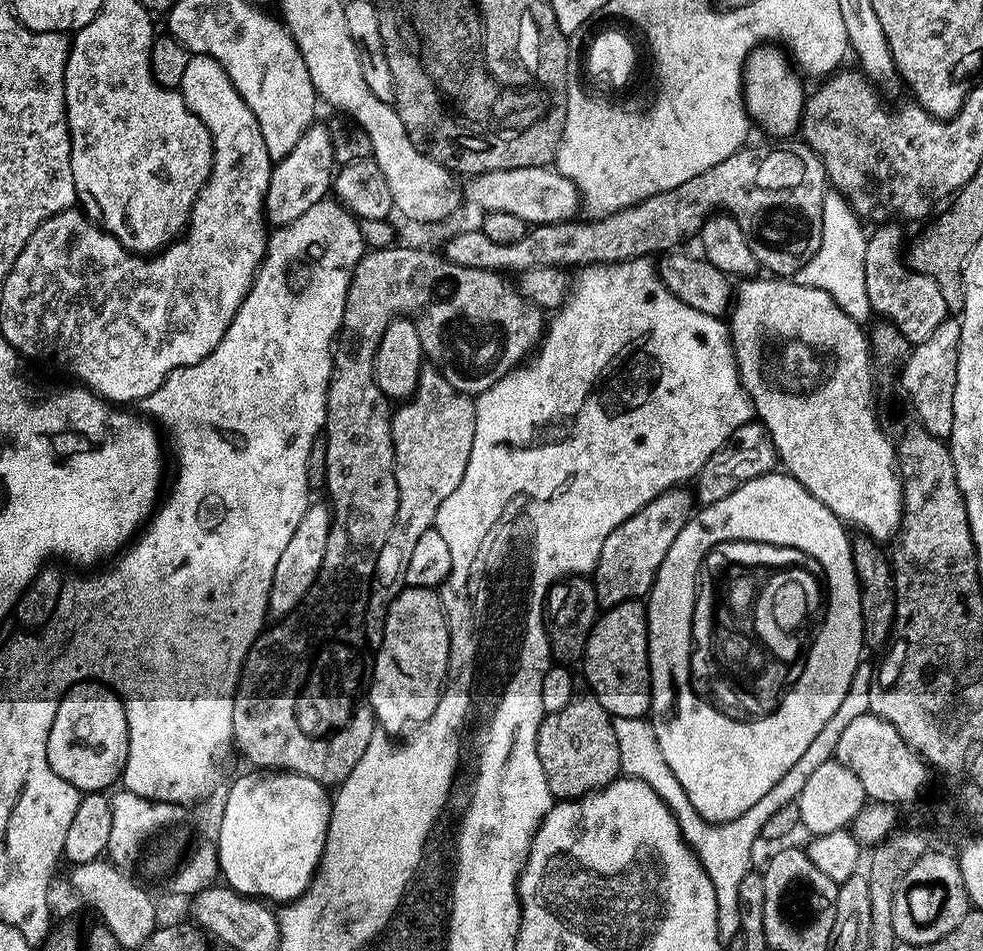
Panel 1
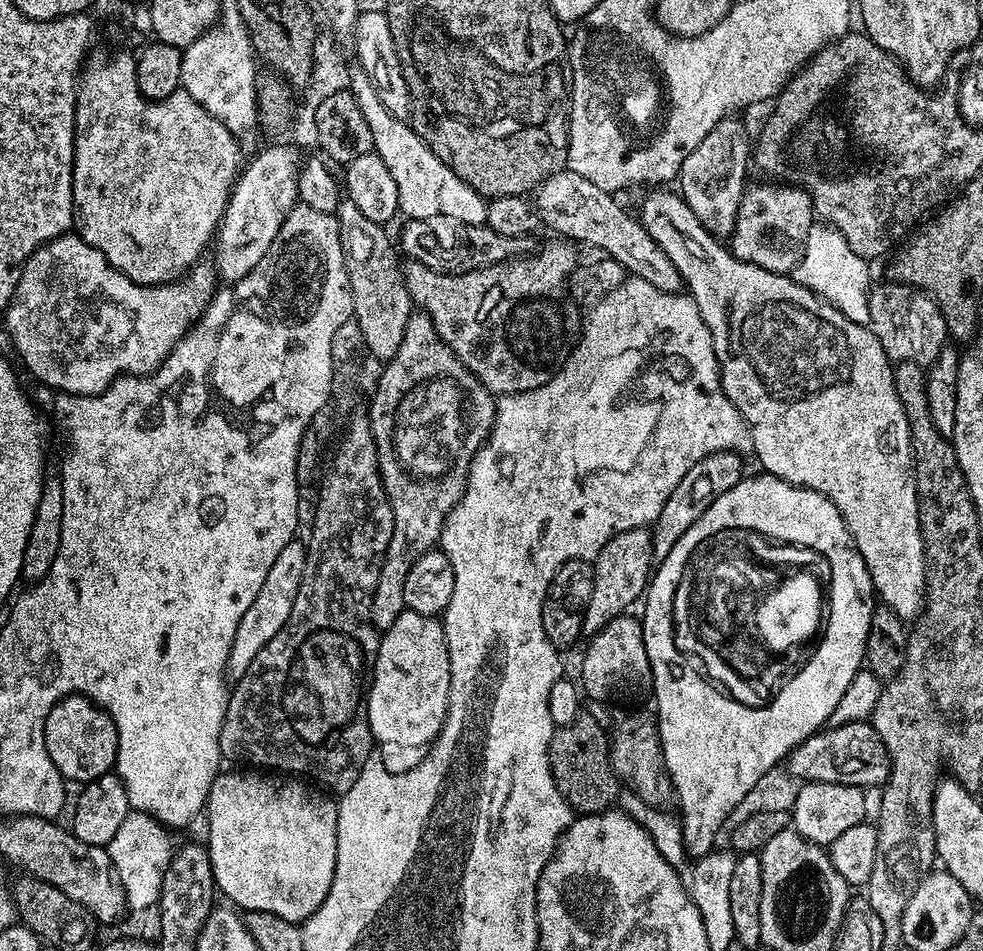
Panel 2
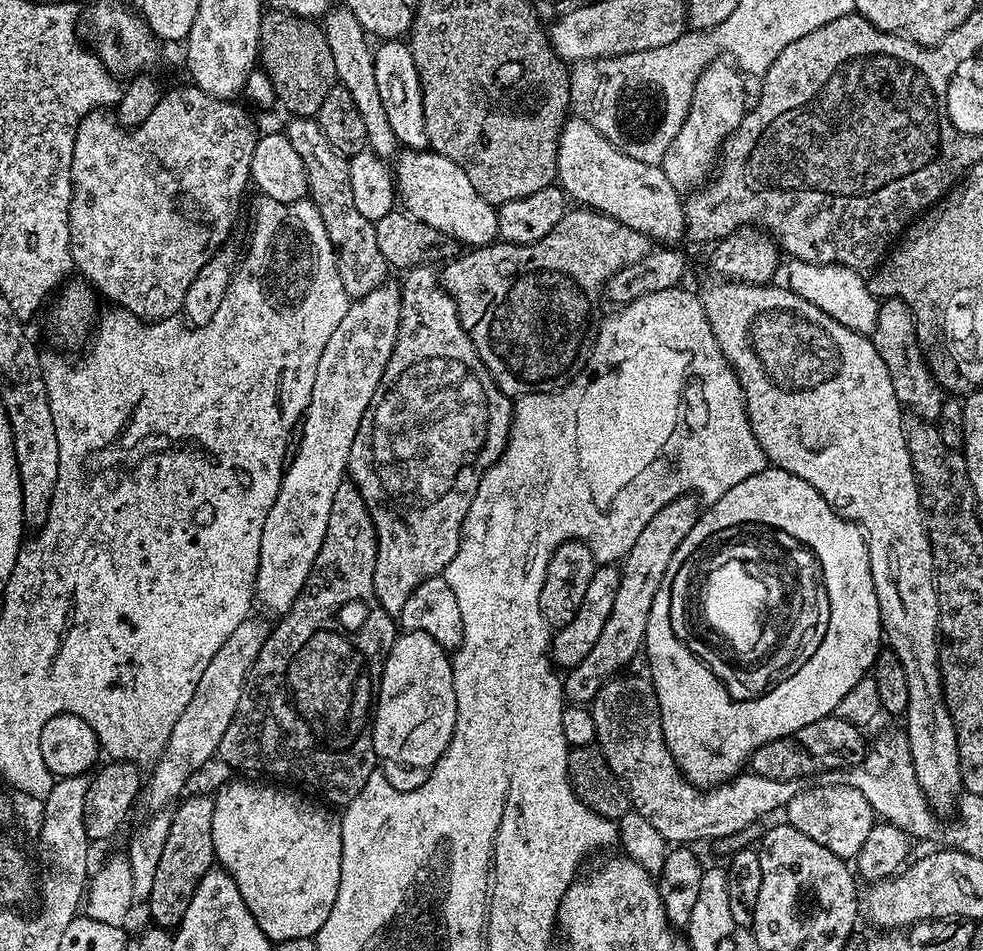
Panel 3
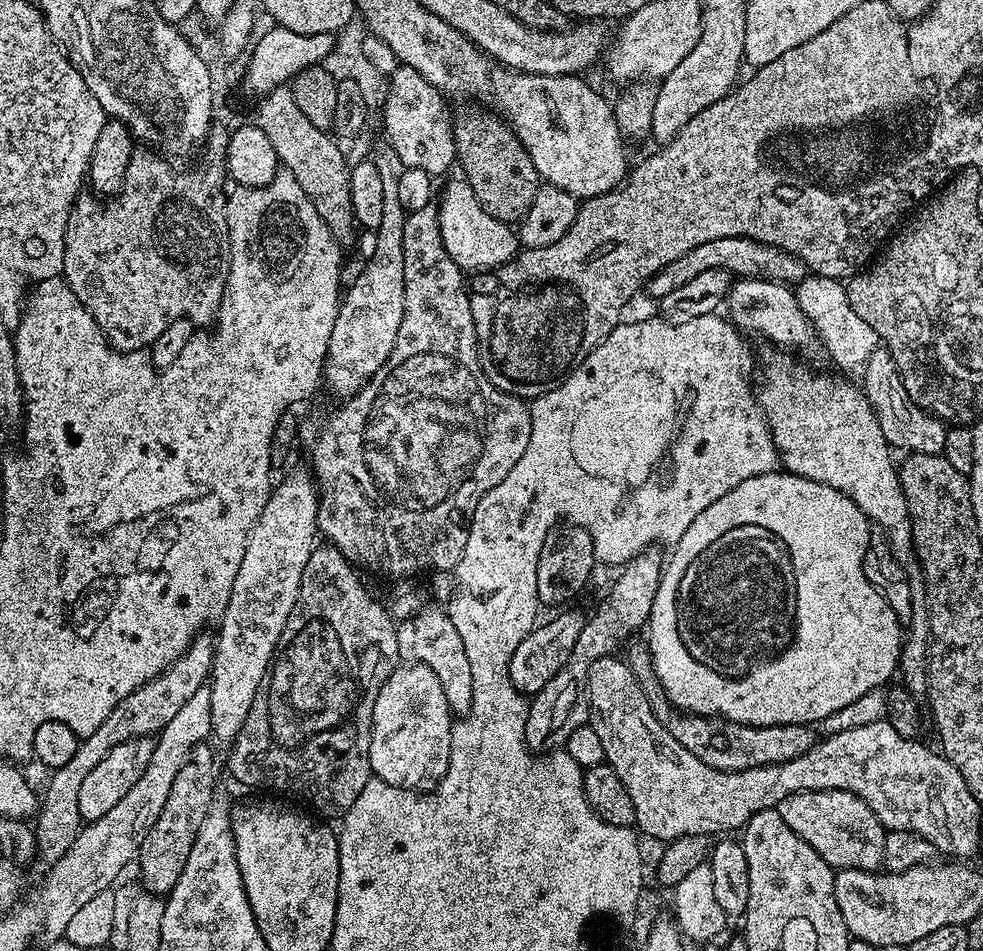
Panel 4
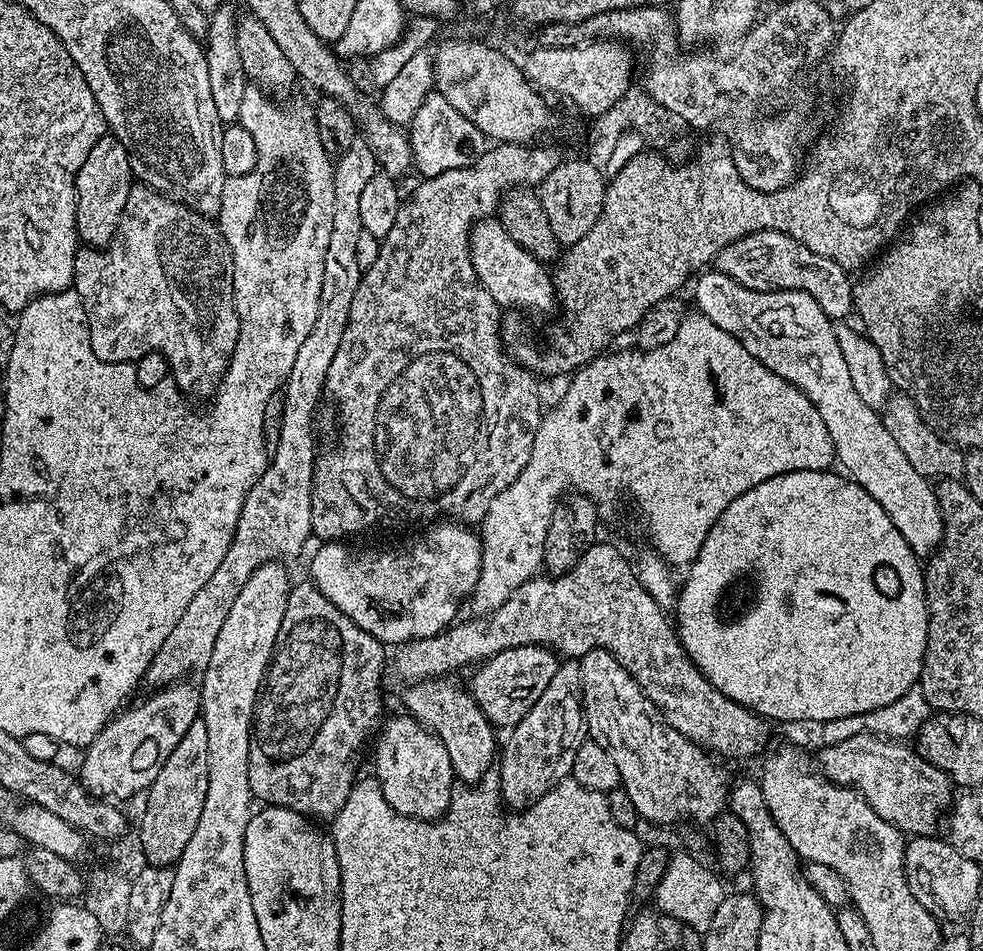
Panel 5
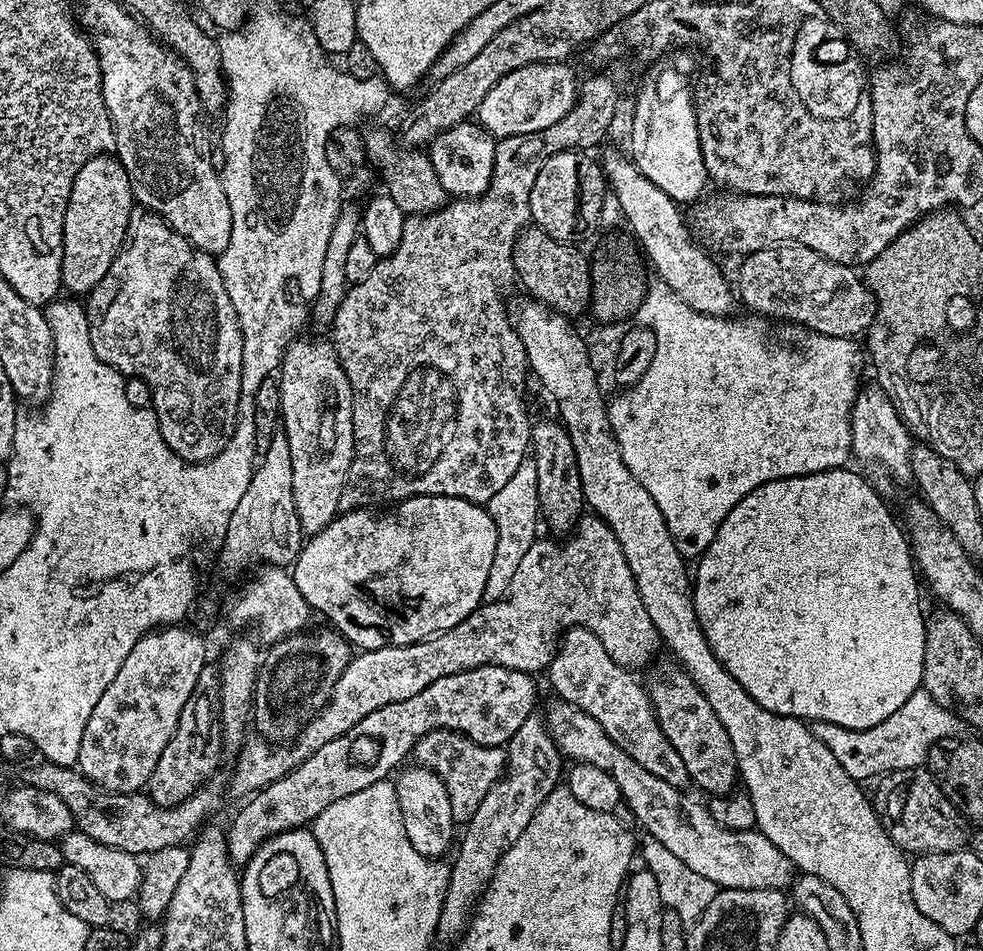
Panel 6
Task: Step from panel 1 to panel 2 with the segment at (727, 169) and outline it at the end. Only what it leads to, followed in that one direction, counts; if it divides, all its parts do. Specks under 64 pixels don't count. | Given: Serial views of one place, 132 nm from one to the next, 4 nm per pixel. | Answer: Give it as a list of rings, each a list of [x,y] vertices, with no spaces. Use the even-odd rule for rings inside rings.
[[[764,182],[745,191],[738,218],[736,231],[730,237],[730,247],[739,260],[746,260],[762,270],[791,273],[799,262],[808,231],[814,223],[812,199],[803,188],[787,182]],[[436,216],[433,220],[408,220],[405,225],[400,232],[400,240],[398,236],[399,251],[403,255],[405,252],[408,260],[417,260],[419,264],[432,268],[435,272],[469,272],[475,268],[485,268],[491,264],[501,264],[504,260],[514,260],[517,256],[535,253],[538,248],[535,235],[498,234],[490,230],[487,223],[467,224]]]

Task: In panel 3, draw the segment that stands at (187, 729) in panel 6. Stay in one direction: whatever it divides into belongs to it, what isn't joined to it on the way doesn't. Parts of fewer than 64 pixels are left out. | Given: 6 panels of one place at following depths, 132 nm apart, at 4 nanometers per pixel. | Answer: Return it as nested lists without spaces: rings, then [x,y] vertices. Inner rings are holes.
[[[208,795],[192,796],[189,800],[183,800],[179,801],[180,809],[172,816],[172,829],[166,838],[166,846],[162,846],[162,858],[154,873],[154,888],[150,890],[147,902],[151,923],[167,930],[175,929],[179,925],[198,882],[214,864],[214,799]]]

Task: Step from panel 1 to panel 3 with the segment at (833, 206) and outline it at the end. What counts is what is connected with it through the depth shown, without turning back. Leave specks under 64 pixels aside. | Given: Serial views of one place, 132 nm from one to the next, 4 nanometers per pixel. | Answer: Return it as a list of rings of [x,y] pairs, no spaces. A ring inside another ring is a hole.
[[[791,261],[789,263],[789,288],[800,297],[806,298],[814,306],[818,306],[836,321],[848,329],[858,333],[871,335],[876,329],[877,316],[880,313],[879,299],[868,288],[867,279],[857,269],[842,267],[841,264],[814,264]]]

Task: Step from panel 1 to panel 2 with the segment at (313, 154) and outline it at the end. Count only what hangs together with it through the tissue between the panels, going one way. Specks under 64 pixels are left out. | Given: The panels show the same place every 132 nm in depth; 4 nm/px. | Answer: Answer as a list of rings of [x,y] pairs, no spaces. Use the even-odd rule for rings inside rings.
[[[272,144],[262,149],[249,164],[247,161],[243,165],[214,237],[214,271],[221,281],[235,282],[246,278],[246,274],[262,262],[262,254],[266,254],[266,250],[270,250],[270,242],[278,238],[282,222],[290,210],[297,207],[301,165],[302,157],[288,144]]]

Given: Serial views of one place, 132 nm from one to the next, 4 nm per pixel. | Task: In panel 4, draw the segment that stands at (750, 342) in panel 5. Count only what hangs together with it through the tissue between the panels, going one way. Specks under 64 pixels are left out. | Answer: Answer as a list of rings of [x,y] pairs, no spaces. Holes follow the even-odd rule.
[[[740,278],[729,287],[726,297],[726,316],[735,324],[741,333],[753,332],[764,340],[769,340],[772,346],[784,350],[804,348],[814,340],[814,329],[811,321],[803,313],[796,300],[796,293],[789,285],[774,280],[759,278]]]

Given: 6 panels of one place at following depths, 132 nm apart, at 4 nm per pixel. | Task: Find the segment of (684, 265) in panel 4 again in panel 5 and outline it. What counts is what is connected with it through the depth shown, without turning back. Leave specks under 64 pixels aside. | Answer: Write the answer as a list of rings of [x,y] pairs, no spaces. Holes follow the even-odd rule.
[[[773,228],[751,232],[738,238],[738,242],[730,242],[730,246],[726,246],[716,255],[714,268],[715,271],[734,278],[734,282],[759,292],[804,291],[808,288],[806,294],[810,294],[810,298],[814,298],[818,306],[824,304],[822,310],[828,308],[825,313],[834,322],[844,320],[840,312],[848,316],[844,308],[850,313],[853,311],[853,281],[848,272],[840,276],[840,271],[845,268],[838,266],[838,262],[830,258],[822,258],[822,254],[814,254],[814,250],[802,246],[802,242]]]

